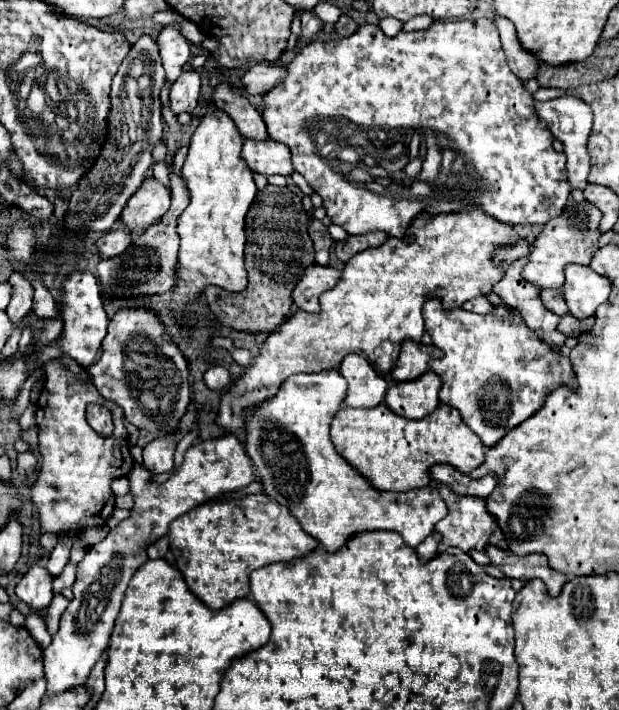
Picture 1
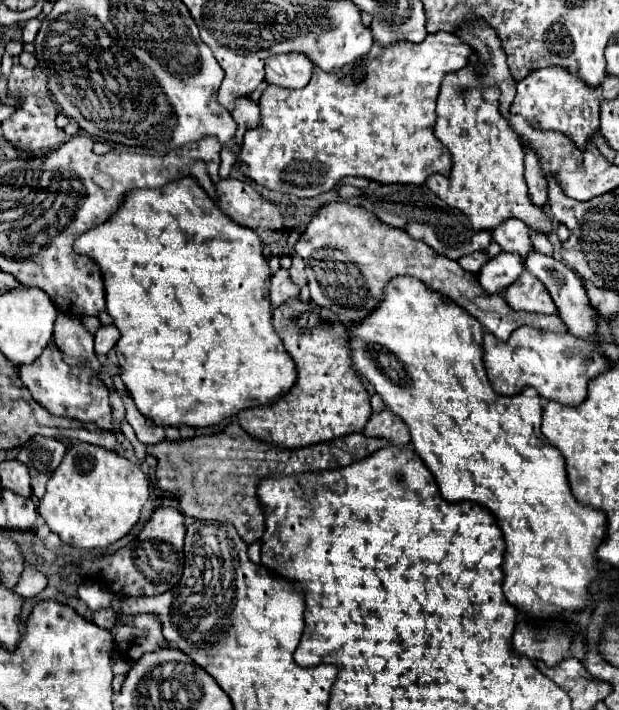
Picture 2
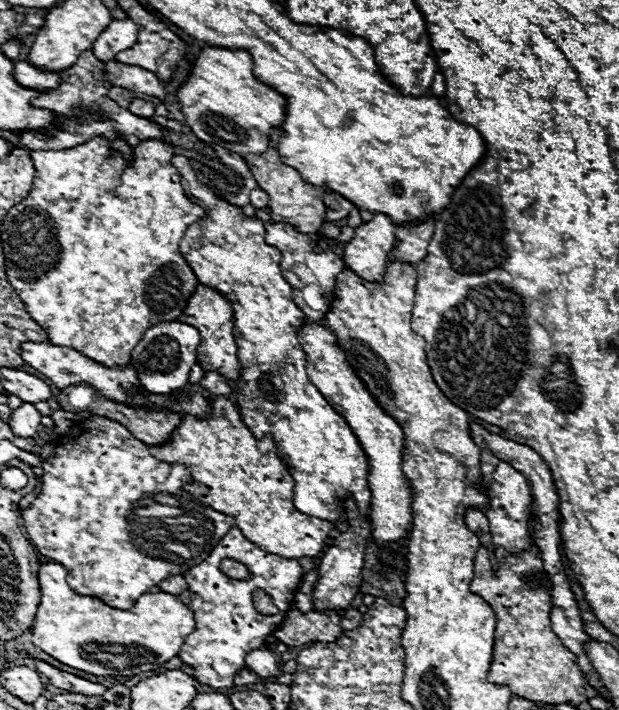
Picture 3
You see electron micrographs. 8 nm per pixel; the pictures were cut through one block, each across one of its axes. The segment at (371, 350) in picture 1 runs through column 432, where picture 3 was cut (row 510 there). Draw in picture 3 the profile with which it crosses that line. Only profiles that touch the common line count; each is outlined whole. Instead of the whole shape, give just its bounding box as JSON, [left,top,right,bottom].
[148,398,332,560]

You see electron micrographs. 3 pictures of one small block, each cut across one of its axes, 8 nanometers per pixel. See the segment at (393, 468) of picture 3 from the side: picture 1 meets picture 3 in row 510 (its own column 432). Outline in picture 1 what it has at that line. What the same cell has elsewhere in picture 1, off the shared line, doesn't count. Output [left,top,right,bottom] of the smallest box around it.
[386,370,442,418]

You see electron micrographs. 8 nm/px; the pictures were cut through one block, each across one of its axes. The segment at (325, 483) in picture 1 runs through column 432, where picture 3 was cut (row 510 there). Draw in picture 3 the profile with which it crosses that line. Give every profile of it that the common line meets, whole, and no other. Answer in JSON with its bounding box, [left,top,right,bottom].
[486,462,534,552]

